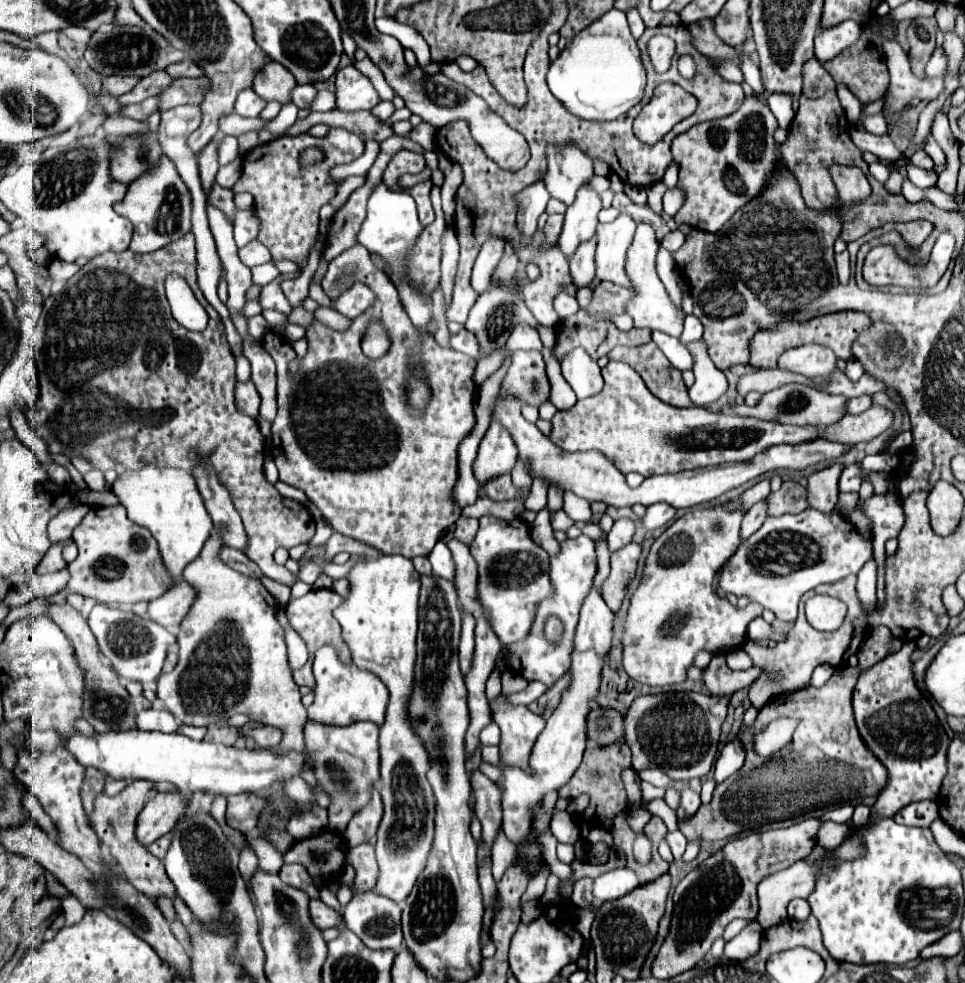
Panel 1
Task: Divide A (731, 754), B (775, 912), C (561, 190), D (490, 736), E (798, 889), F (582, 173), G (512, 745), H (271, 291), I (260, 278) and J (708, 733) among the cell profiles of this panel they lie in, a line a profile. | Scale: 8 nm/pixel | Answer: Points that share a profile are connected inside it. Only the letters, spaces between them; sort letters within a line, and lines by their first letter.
A
B E
C F
D
G
H
I
J

